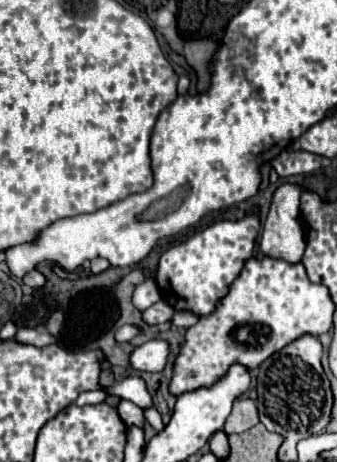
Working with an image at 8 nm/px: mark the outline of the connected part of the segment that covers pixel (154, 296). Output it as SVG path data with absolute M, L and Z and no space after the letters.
M146 279L144 283L140 283L136 289L134 289L134 295L132 295L132 303L134 307L138 307L140 311L148 309L150 305L158 303L162 297L160 297L160 291L156 287L156 283L152 279Z

